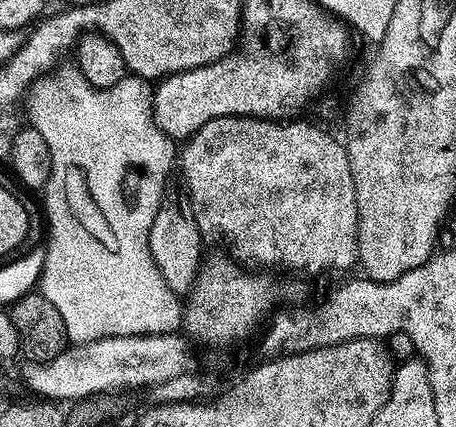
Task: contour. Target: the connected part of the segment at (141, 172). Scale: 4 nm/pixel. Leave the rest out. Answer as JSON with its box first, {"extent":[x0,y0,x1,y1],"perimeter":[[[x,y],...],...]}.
{"extent":[24,69,184,344],"perimeter":[[[77,69],[71,71],[51,70],[34,80],[28,88],[24,99],[26,111],[30,114],[29,126],[38,130],[40,137],[48,141],[48,153],[52,157],[52,169],[46,195],[46,219],[50,222],[50,236],[44,241],[46,256],[40,280],[40,292],[48,301],[56,305],[57,312],[64,319],[67,337],[71,344],[87,343],[108,337],[128,337],[129,335],[173,335],[182,327],[182,312],[184,303],[180,296],[164,281],[156,261],[152,257],[150,248],[150,230],[152,221],[162,204],[164,192],[162,189],[166,181],[166,174],[170,166],[176,163],[176,143],[169,135],[165,135],[154,120],[154,92],[151,84],[140,76],[130,73],[126,78],[116,81],[111,87],[93,87],[82,72]]]}

